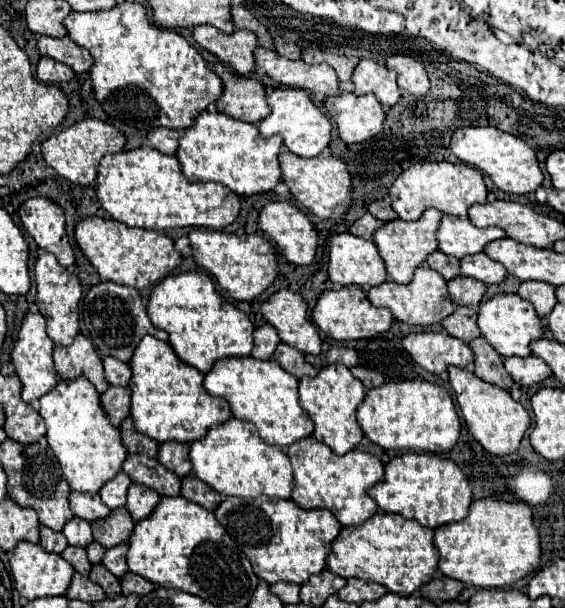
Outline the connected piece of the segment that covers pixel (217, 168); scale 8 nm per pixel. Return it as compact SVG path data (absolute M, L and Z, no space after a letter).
M202 111L196 123L182 135L176 157L184 177L190 181L216 181L238 195L258 195L272 191L282 181L278 161L282 145L280 135L262 137L256 125L236 121L218 111Z

